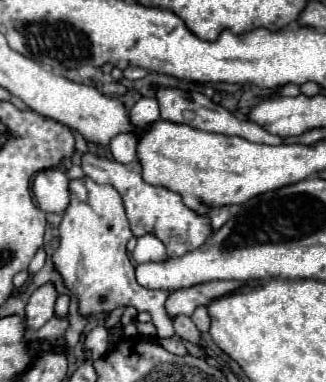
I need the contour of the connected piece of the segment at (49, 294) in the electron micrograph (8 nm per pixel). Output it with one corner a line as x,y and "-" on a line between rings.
52,284
40,286
26,304
26,326
30,330
42,328
54,316
54,302
58,294

